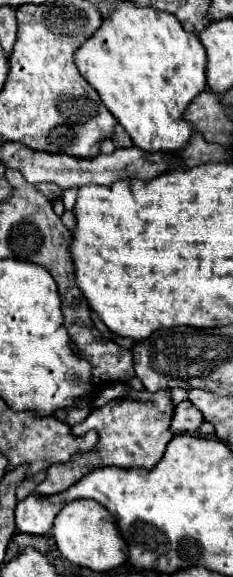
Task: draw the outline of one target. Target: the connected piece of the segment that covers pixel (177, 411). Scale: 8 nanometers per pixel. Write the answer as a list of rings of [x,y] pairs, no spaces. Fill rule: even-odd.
[[[182,401],[174,407],[174,419],[170,425],[172,433],[186,433],[186,431],[196,431],[200,427],[200,423],[204,421],[202,413],[190,403],[190,401]]]

